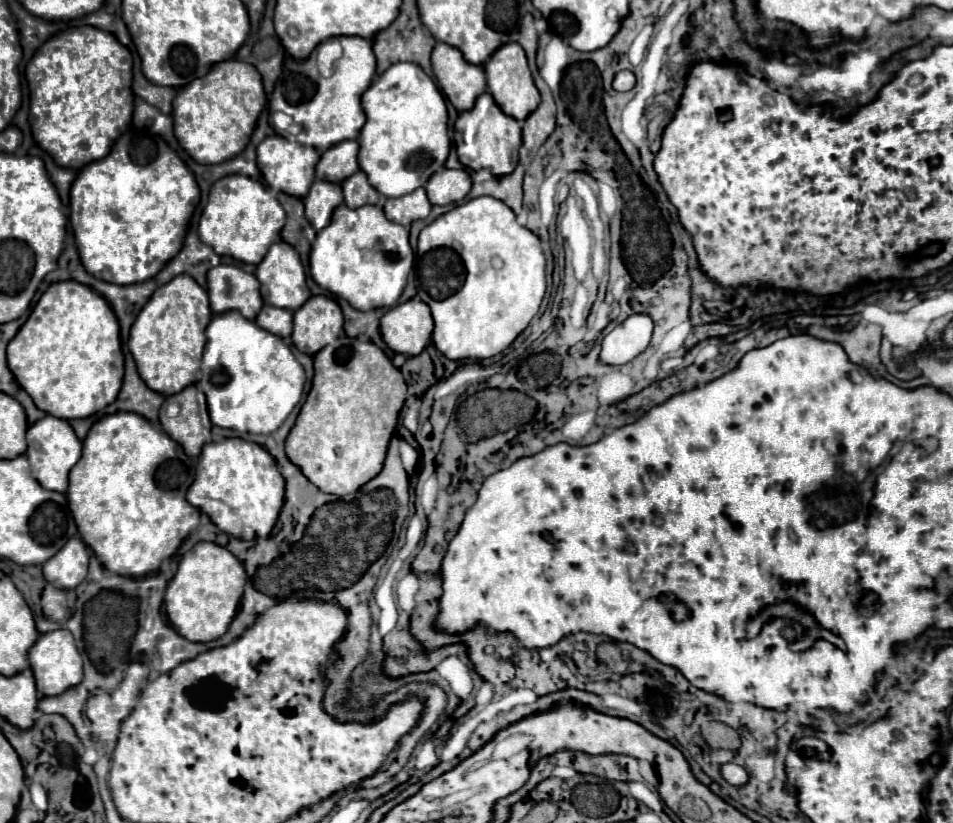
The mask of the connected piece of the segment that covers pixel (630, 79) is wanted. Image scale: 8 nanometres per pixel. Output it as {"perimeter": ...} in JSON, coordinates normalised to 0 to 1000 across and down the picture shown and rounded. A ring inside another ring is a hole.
{"perimeter":[[[648,86],[646,94],[644,94],[644,103],[642,106],[646,111],[661,111],[665,106],[665,101],[667,101],[667,94],[665,94],[663,86]]]}

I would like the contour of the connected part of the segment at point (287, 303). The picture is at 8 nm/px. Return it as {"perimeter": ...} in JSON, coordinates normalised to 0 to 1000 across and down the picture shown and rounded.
{"perimeter":[[[292,293],[288,295],[277,317],[271,322],[269,327],[269,337],[273,341],[273,356],[277,361],[277,366],[281,371],[288,371],[288,373],[296,373],[296,375],[304,375],[304,378],[311,378],[315,375],[323,361],[325,361],[325,351],[321,346],[321,332],[319,332],[319,324],[317,324],[317,317],[311,307],[311,303],[298,293]]]}

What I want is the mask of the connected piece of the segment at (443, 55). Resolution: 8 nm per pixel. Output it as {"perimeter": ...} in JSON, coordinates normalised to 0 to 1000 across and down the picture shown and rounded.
{"perimeter":[[[458,52],[453,62],[453,84],[460,103],[478,135],[497,130],[497,123],[510,111],[510,91],[504,79],[487,74],[485,64],[468,52]]]}

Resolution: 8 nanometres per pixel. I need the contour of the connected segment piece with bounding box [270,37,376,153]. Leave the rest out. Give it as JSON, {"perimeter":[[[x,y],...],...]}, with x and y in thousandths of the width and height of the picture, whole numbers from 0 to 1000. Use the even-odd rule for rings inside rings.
{"perimeter":[[[357,45],[361,57],[361,67],[350,77],[348,94],[340,96],[332,84],[332,67],[327,64],[319,77],[300,72],[298,86],[290,98],[290,106],[283,115],[283,135],[298,135],[308,142],[311,149],[319,154],[315,164],[300,164],[321,179],[329,179],[332,183],[342,183],[346,176],[355,171],[374,169],[380,152],[384,149],[384,140],[380,135],[378,118],[388,106],[390,91],[395,86],[395,72],[390,64],[390,52],[380,45]]]}

